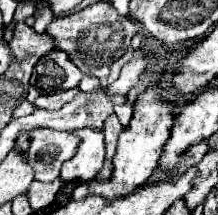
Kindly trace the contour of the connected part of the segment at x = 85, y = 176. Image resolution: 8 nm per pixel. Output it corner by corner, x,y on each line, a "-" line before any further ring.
81,129
75,133
81,143
77,147
77,153
63,163
61,169
61,181
67,183
89,183
93,181
105,161
105,145
103,145
103,133

